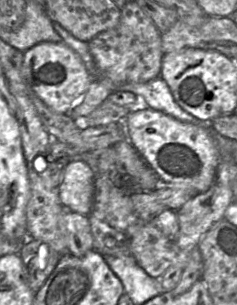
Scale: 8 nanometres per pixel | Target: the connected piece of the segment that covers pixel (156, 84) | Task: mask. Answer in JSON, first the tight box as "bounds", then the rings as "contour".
{"bounds":[115,76,211,126],"contour":[[[160,76],[145,83],[122,84],[115,89],[117,90],[141,95],[149,108],[162,111],[180,121],[204,126],[211,122],[201,121],[184,111],[174,100],[166,81]]]}

